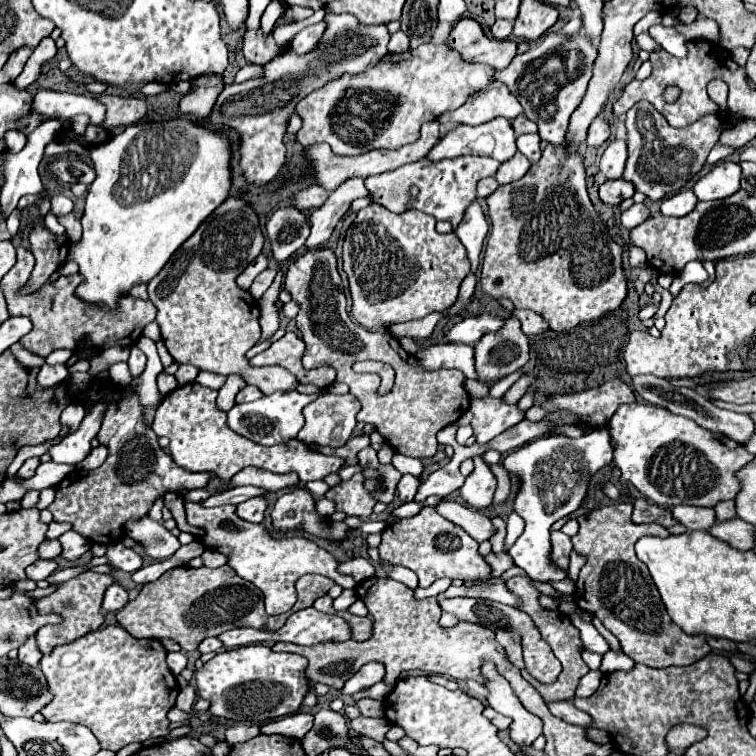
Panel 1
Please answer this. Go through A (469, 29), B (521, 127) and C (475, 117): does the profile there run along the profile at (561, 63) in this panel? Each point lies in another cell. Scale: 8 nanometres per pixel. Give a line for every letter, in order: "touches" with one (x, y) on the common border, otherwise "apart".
A: touches (507, 65)
B: touches (532, 121)
C: touches (512, 93)

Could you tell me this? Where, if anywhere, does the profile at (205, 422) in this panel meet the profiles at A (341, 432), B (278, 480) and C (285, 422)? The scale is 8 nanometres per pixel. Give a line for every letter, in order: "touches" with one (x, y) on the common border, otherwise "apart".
A: touches (301, 441)
B: touches (265, 469)
C: touches (250, 439)

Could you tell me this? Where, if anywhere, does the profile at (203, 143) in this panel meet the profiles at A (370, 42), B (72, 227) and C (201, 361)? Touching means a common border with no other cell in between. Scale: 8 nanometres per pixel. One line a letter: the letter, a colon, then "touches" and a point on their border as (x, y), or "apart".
A: touches (209, 128)
B: touches (82, 233)
C: touches (213, 211)

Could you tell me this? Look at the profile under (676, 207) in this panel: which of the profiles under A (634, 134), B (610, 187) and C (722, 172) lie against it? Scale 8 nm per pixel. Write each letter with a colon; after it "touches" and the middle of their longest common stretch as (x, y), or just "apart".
A: touches (672, 194)
B: apart
C: touches (694, 195)

